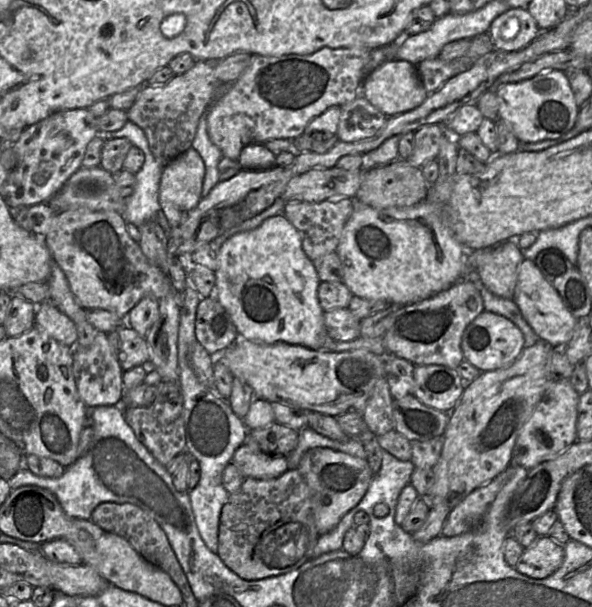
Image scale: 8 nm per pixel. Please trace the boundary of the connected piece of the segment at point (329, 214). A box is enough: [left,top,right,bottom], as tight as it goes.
[283,198,355,262]

